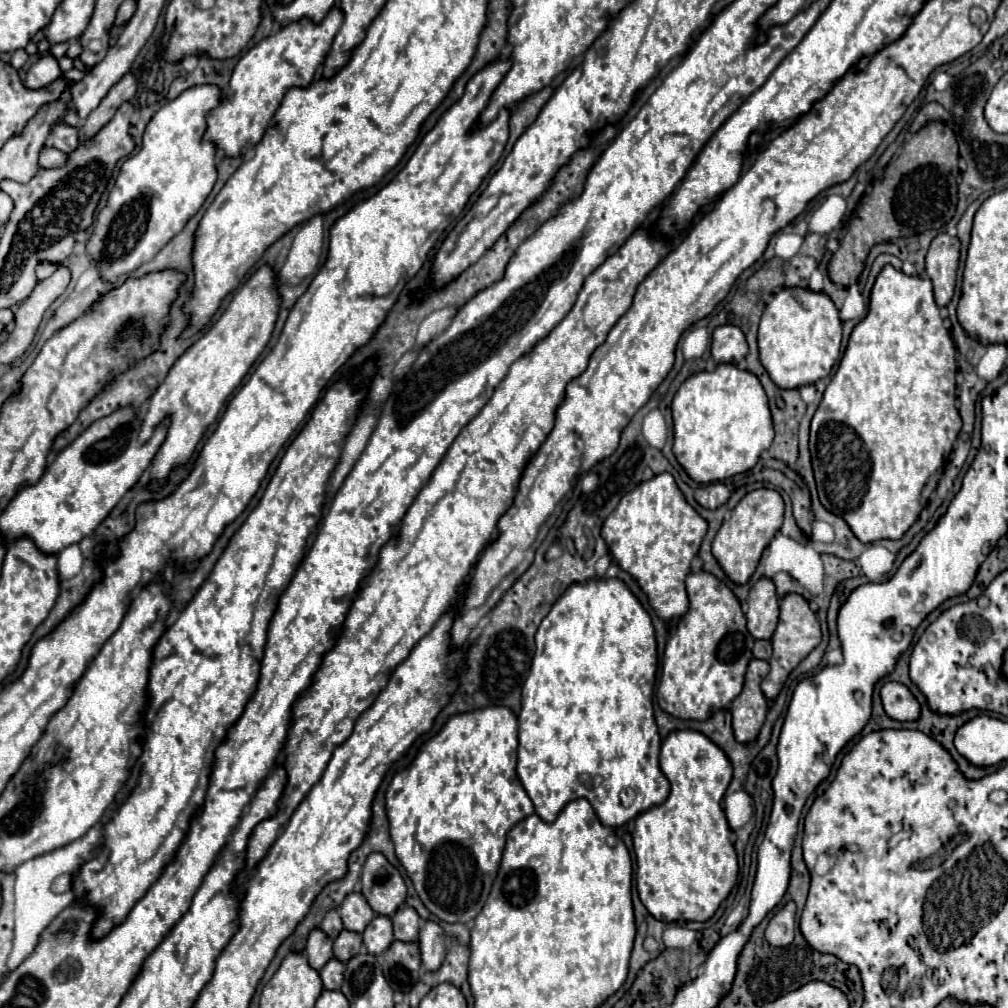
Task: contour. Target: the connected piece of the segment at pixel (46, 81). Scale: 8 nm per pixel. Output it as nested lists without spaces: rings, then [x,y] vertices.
[[[45,56],[29,68],[27,78],[25,78],[25,86],[29,90],[41,90],[41,88],[47,88],[59,76],[61,76],[61,68],[59,68],[57,60],[53,56]]]

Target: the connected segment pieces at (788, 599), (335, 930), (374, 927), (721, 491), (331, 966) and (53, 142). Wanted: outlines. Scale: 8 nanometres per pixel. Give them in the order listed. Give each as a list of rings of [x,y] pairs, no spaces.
[[[801,594],[783,596],[779,606],[781,606],[779,624],[777,624],[777,630],[775,630],[775,634],[771,638],[771,642],[773,642],[773,656],[769,660],[771,670],[769,670],[769,674],[765,676],[765,680],[761,684],[761,690],[763,690],[763,694],[767,698],[775,698],[779,694],[779,690],[783,688],[783,684],[785,684],[787,676],[791,674],[791,670],[821,642],[821,628],[819,628],[817,616],[809,608],[807,600]]]
[[[329,910],[321,922],[321,928],[323,932],[327,932],[331,938],[335,938],[341,930],[343,930],[343,922],[341,922],[341,916],[337,910]]]
[[[377,914],[371,920],[371,924],[363,930],[361,936],[363,936],[363,944],[369,950],[369,954],[379,956],[379,952],[383,952],[383,948],[387,948],[387,944],[391,944],[391,940],[395,940],[391,918]]]
[[[711,482],[695,490],[695,500],[705,508],[719,508],[731,496],[731,490],[723,482]]]
[[[331,958],[321,970],[321,980],[323,980],[323,988],[327,990],[339,990],[341,982],[343,982],[343,972],[345,972],[345,964],[337,958]]]
[[[55,126],[47,138],[47,146],[53,146],[61,152],[71,152],[79,144],[79,128],[75,126]]]

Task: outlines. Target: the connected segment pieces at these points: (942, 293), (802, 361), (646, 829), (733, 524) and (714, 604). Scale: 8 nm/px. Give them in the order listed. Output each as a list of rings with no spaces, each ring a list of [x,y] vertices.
[[[939,234],[933,238],[927,258],[925,258],[925,274],[933,282],[935,302],[939,306],[947,306],[955,292],[955,278],[959,266],[959,238],[949,234]]]
[[[783,288],[767,304],[759,324],[759,358],[779,388],[801,388],[829,376],[839,358],[841,318],[833,300],[823,292]]]
[[[673,730],[661,746],[659,764],[671,784],[671,792],[663,804],[649,808],[635,820],[633,850],[637,858],[637,892],[645,908],[657,920],[705,922],[729,896],[739,870],[737,854],[731,842],[731,828],[721,808],[723,794],[733,778],[733,766],[725,752],[697,730]]]
[[[757,488],[741,498],[741,502],[731,510],[729,520],[725,520],[713,540],[713,556],[725,570],[731,582],[745,584],[755,572],[765,546],[771,542],[775,532],[783,524],[783,498],[777,490]]]
[[[699,570],[687,574],[687,594],[689,594],[689,610],[679,620],[675,632],[667,640],[663,668],[661,668],[661,682],[657,686],[657,702],[659,706],[683,720],[705,720],[719,708],[727,708],[727,704],[741,692],[747,664],[753,658],[753,636],[747,630],[747,620],[741,610],[739,600],[731,592],[731,588],[721,582],[711,572]]]

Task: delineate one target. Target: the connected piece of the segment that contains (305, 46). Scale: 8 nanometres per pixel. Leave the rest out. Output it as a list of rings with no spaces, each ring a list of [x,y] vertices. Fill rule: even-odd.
[[[333,6],[327,16],[315,24],[311,18],[299,18],[281,26],[275,34],[261,40],[237,62],[229,88],[225,92],[225,102],[207,114],[205,140],[213,140],[227,156],[247,154],[265,134],[273,114],[277,112],[287,90],[295,86],[307,86],[317,66],[327,58],[333,38],[343,22],[343,10]]]

